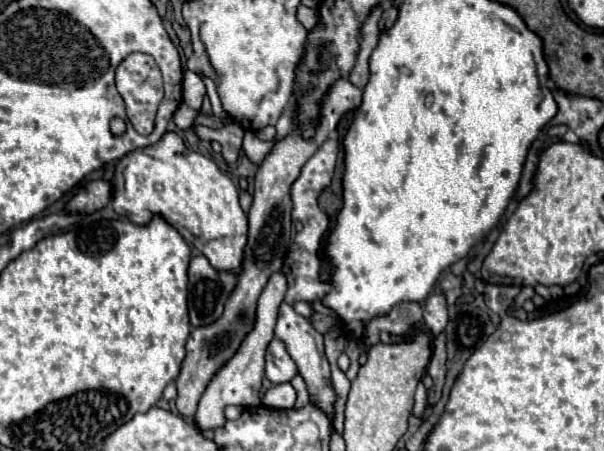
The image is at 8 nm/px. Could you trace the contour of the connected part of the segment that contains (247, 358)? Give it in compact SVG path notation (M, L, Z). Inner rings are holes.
M277 271L269 277L269 283L265 285L259 301L257 301L257 311L255 311L255 325L253 331L249 335L245 335L245 339L241 341L241 347L235 351L233 359L229 359L225 363L225 367L221 367L221 371L217 371L217 375L211 379L209 387L205 389L197 413L195 413L195 423L201 431L207 429L217 429L225 423L225 415L223 415L223 407L225 405L245 405L245 407L255 407L259 405L259 391L261 391L261 381L265 375L265 349L269 345L269 341L273 339L273 329L275 329L275 321L277 321L277 311L279 305L285 299L285 291L287 291L287 279L283 271Z

